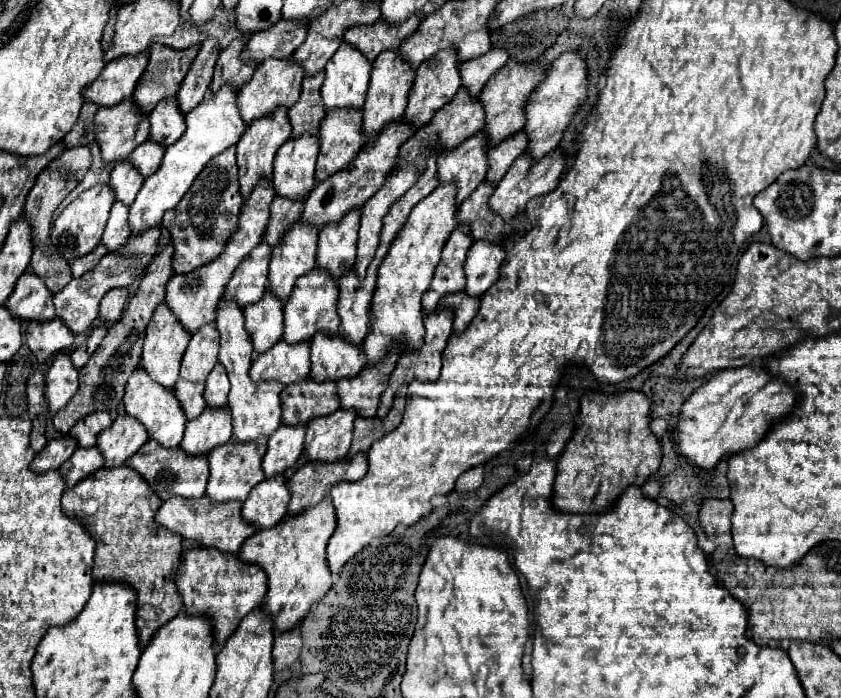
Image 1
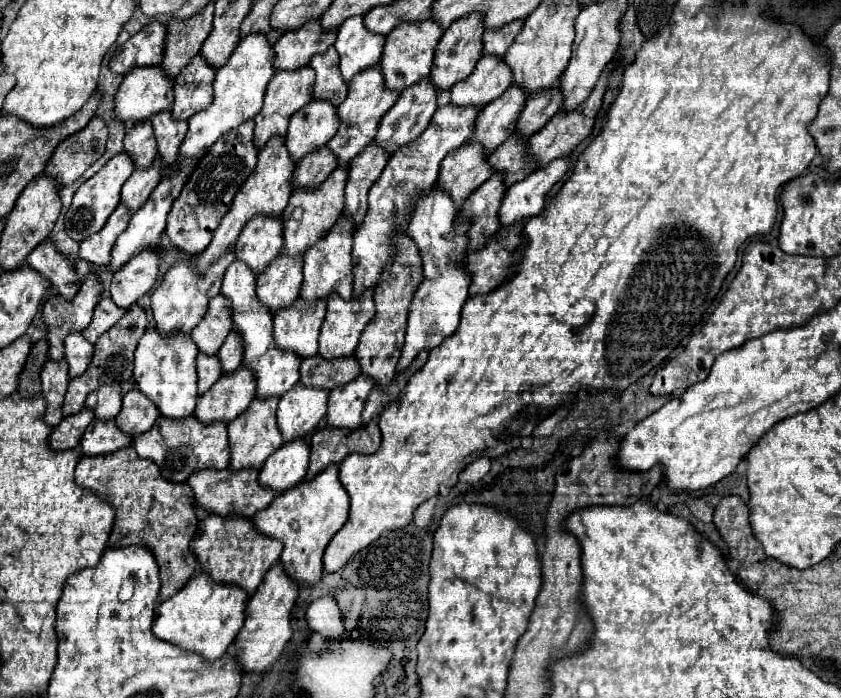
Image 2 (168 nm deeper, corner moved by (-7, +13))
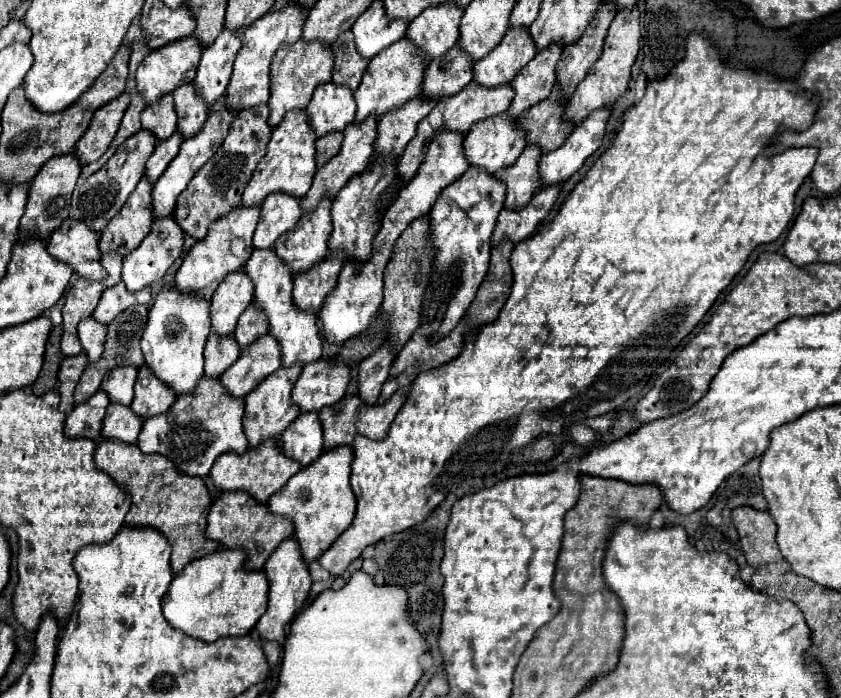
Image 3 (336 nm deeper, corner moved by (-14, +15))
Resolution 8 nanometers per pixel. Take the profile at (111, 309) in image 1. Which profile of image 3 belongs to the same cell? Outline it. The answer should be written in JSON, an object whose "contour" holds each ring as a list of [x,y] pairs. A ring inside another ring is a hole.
{"contour":[[[168,216],[168,218],[156,220],[152,224],[152,230],[148,232],[148,236],[142,240],[142,244],[138,248],[134,248],[122,262],[122,282],[126,284],[128,292],[138,292],[138,290],[142,290],[146,286],[152,286],[152,284],[160,282],[162,276],[166,274],[166,270],[180,256],[182,240],[184,240],[184,232],[174,222],[174,218]]]}

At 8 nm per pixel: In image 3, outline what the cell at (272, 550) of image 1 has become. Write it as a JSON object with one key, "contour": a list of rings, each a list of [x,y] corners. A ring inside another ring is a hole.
{"contour":[[[338,446],[332,452],[324,452],[316,462],[302,468],[292,476],[282,492],[276,492],[268,500],[268,512],[284,516],[294,524],[294,538],[300,544],[302,558],[306,562],[318,560],[332,542],[352,524],[356,512],[356,498],[350,488],[350,462],[354,458],[352,446]]]}

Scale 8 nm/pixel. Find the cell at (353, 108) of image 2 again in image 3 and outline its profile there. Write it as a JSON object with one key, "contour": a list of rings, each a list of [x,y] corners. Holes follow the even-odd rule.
{"contour":[[[400,40],[400,42],[392,44],[392,48],[386,48],[384,52],[380,52],[380,56],[372,58],[358,90],[354,92],[354,100],[358,104],[354,124],[364,122],[372,114],[376,114],[380,118],[396,108],[402,108],[408,100],[416,98],[420,92],[424,68],[426,68],[424,56],[420,56],[420,52],[416,52],[416,48],[412,44],[408,44],[408,40]]]}

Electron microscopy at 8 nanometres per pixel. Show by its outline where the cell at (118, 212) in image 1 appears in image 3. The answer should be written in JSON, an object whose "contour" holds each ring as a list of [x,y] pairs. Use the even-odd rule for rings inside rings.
{"contour":[[[174,132],[168,140],[156,144],[156,150],[154,150],[152,156],[148,158],[148,162],[146,162],[146,172],[144,172],[144,176],[146,176],[152,184],[156,184],[156,180],[164,174],[164,170],[168,168],[168,164],[172,162],[172,158],[176,158],[180,144],[182,144],[180,132]]]}

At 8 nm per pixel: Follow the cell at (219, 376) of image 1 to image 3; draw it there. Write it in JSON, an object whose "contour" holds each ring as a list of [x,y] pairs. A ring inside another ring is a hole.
{"contour":[[[250,304],[250,308],[246,308],[244,314],[240,314],[240,318],[238,318],[234,338],[240,346],[240,350],[244,350],[252,342],[256,342],[258,336],[264,336],[266,332],[268,332],[268,320],[266,320],[264,312],[260,312],[254,304]]]}

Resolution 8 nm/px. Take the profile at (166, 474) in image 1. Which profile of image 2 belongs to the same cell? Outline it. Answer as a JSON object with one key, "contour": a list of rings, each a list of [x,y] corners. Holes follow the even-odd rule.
{"contour":[[[159,416],[151,430],[135,436],[133,446],[141,458],[153,460],[161,468],[163,478],[167,478],[169,482],[185,482],[193,472],[203,468],[225,470],[229,466],[229,456],[231,456],[227,424],[211,422],[209,426],[203,426],[203,422],[197,422],[195,416],[183,418],[181,422]]]}

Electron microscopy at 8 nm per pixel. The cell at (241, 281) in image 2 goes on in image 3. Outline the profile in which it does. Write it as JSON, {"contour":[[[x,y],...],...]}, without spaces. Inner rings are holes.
{"contour":[[[254,250],[248,262],[242,266],[250,282],[254,284],[254,304],[268,316],[268,334],[276,336],[282,354],[282,366],[306,366],[320,360],[322,340],[316,316],[312,312],[300,312],[292,304],[292,276],[288,268],[278,260],[274,250]]]}

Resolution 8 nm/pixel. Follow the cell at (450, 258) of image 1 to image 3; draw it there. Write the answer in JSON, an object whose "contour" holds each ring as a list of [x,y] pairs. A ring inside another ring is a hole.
{"contour":[[[526,146],[520,158],[504,168],[494,172],[496,180],[502,180],[506,184],[506,202],[504,208],[518,210],[530,202],[530,198],[536,192],[538,186],[538,160],[540,160],[540,148],[538,146]]]}

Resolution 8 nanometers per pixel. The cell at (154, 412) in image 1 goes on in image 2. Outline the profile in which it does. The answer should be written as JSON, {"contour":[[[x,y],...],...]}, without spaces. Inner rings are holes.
{"contour":[[[147,328],[147,332],[141,336],[141,342],[137,344],[135,350],[133,376],[137,388],[157,404],[163,416],[181,420],[193,414],[193,406],[197,402],[197,366],[195,366],[197,354],[199,348],[191,340],[191,334],[163,336],[157,334],[157,328]]]}

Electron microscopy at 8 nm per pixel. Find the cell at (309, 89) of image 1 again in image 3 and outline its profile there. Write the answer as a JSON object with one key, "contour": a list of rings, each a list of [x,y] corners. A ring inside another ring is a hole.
{"contour":[[[352,32],[340,34],[340,38],[330,48],[334,52],[332,82],[338,86],[348,86],[350,90],[356,90],[362,80],[368,60],[364,60],[356,52],[356,46],[352,44]]]}

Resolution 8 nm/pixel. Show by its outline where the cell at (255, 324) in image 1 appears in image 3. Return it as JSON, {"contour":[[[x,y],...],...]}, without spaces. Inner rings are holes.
{"contour":[[[322,200],[312,216],[302,216],[292,232],[286,232],[276,240],[274,250],[292,274],[306,272],[328,256],[326,240],[332,232],[330,204],[330,200]]]}

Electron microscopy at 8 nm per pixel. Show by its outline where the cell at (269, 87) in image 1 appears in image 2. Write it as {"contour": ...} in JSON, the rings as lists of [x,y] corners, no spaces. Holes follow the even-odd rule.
{"contour":[[[309,20],[297,30],[287,30],[275,44],[275,68],[297,70],[305,66],[315,54],[323,54],[335,44],[337,28],[323,30],[319,20]]]}

